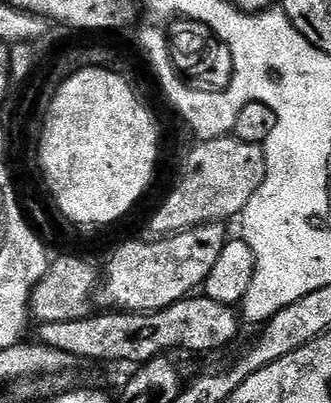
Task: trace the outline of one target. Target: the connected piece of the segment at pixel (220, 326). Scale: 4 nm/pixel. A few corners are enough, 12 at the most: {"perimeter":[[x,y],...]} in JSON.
{"perimeter":[[203,294],[157,312],[46,322],[35,339],[77,361],[145,364],[216,352],[235,307]]}

